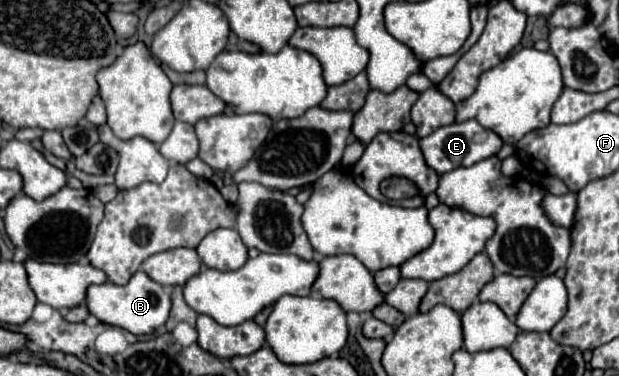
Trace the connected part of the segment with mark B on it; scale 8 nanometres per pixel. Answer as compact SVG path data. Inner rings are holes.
M138 271L126 285L114 285L112 281L106 281L102 285L90 285L88 297L86 297L88 309L92 315L96 315L106 325L122 327L134 335L152 335L168 321L170 315L170 295L164 291L164 287L156 281L152 281L144 271Z

